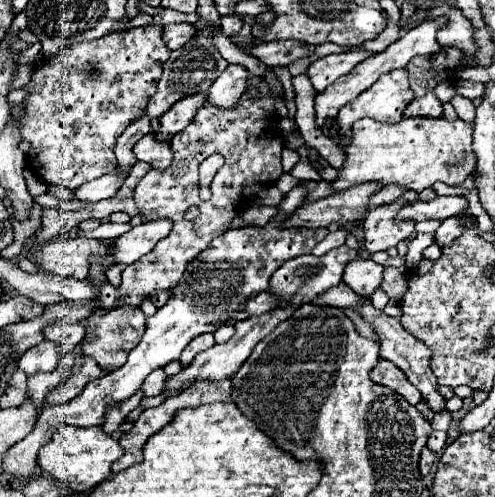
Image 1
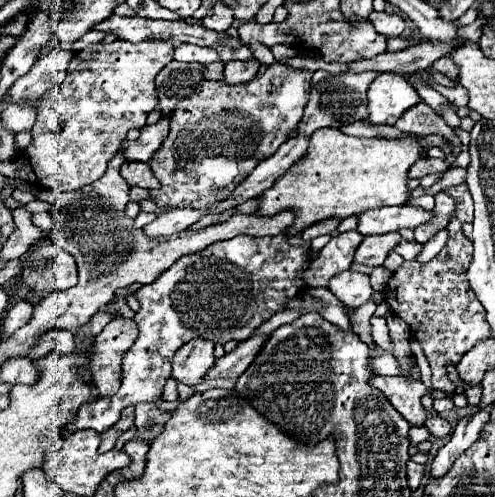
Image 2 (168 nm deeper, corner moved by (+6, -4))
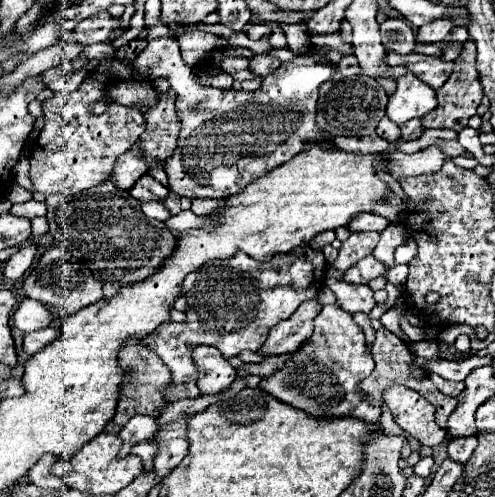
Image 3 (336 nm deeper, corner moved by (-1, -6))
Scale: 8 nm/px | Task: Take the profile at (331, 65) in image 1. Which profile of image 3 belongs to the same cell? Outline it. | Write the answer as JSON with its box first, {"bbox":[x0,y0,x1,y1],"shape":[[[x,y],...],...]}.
{"bbox":[440,42,464,60],"shape":[[[444,42],[442,44],[442,52],[440,52],[440,60],[456,60],[460,56],[460,50],[464,48],[464,44],[458,42]]]}

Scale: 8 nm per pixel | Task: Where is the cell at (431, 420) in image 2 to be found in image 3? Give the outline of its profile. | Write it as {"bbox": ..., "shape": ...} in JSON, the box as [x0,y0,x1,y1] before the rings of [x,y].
{"bbox":[448,436,476,464],"shape":[[[470,436],[468,440],[456,438],[456,440],[450,440],[450,442],[448,442],[448,456],[450,456],[452,460],[464,464],[464,462],[472,456],[474,448],[476,448],[476,436]]]}

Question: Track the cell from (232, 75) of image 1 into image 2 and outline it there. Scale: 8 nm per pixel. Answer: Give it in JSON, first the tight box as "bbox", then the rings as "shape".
{"bbox":[225,60,261,84],"shape":[[[233,60],[229,64],[225,64],[225,82],[229,84],[243,84],[249,82],[257,70],[259,70],[261,62],[259,60]]]}

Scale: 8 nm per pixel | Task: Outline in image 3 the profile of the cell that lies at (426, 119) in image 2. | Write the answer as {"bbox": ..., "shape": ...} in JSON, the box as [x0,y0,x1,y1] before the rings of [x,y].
{"bbox":[400,118,424,140],"shape":[[[412,118],[412,120],[404,122],[404,124],[400,124],[400,130],[402,130],[404,140],[416,140],[416,138],[420,138],[424,134],[420,118]]]}

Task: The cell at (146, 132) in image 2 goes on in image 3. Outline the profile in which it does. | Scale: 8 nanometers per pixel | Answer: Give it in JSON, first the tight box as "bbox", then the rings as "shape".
{"bbox":[110,148,148,190],"shape":[[[132,148],[128,152],[124,152],[114,166],[114,172],[110,176],[110,180],[116,182],[118,188],[122,190],[130,190],[134,186],[134,182],[144,176],[148,172],[148,164],[144,160],[144,156],[140,156],[140,148]]]}

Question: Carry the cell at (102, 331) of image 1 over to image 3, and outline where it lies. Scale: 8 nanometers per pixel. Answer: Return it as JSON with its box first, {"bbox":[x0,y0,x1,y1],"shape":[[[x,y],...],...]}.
{"bbox":[114,338,170,426],"shape":[[[130,338],[122,344],[122,348],[118,352],[118,364],[120,364],[120,370],[124,376],[124,384],[120,386],[120,398],[118,398],[114,422],[118,426],[124,426],[134,414],[158,416],[162,406],[166,404],[162,400],[162,388],[170,382],[170,372],[162,364],[162,360],[154,352],[150,352],[146,346],[142,346],[138,340]]]}

